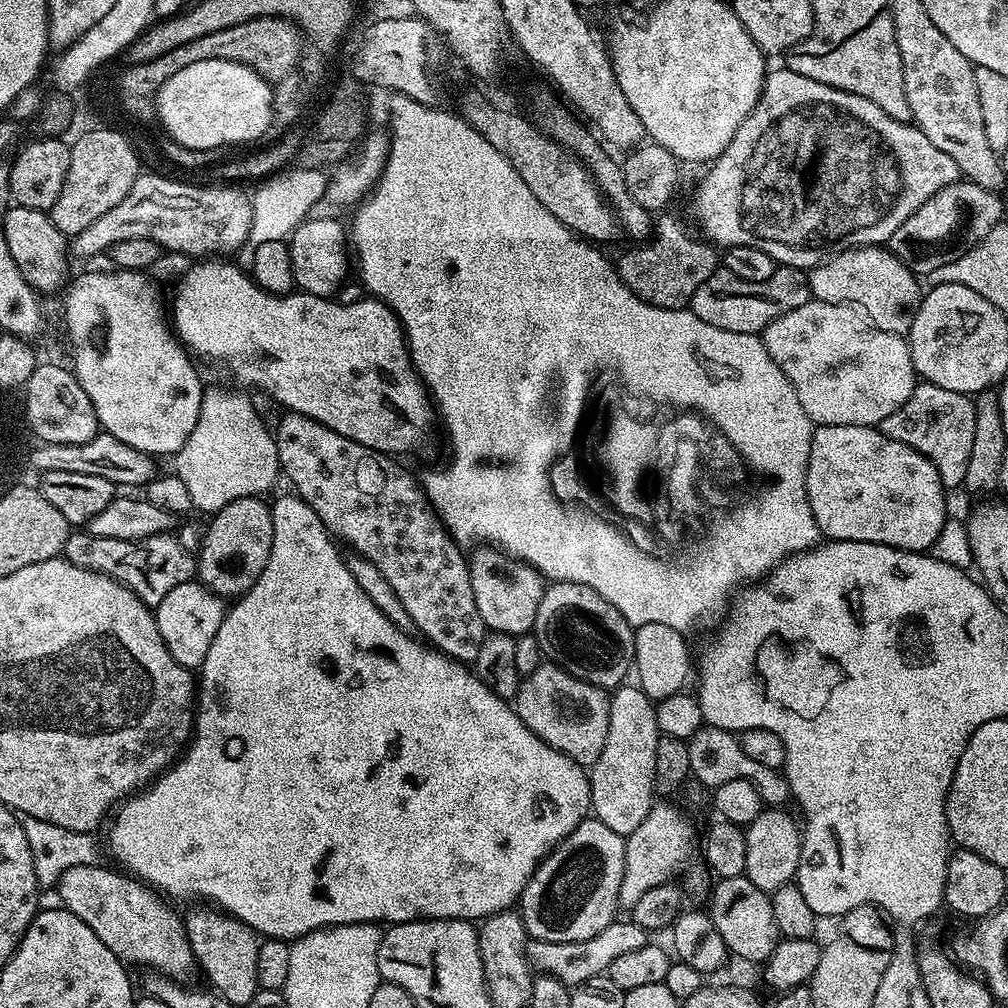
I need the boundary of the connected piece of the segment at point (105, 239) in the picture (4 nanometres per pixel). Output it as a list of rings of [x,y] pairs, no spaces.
[[[168,176],[136,177],[134,186],[114,210],[106,210],[102,218],[90,222],[86,230],[71,237],[70,256],[73,261],[88,260],[99,252],[107,253],[118,242],[126,242],[130,238],[146,238],[159,244],[161,249],[181,252],[192,258],[216,258],[221,254],[232,254],[235,248],[244,248],[248,242],[250,226],[252,225],[252,202],[249,193],[243,192],[240,186],[220,186],[224,188],[199,188],[196,184],[183,184],[180,180],[171,180]]]

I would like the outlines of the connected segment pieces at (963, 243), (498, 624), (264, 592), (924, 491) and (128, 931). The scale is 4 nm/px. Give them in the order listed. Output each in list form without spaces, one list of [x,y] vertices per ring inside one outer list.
[[[961,179],[922,202],[922,206],[918,206],[918,210],[890,234],[886,247],[911,272],[930,273],[972,248],[1002,222],[1000,198],[1000,192],[991,192],[970,180]]]
[[[480,550],[476,557],[471,557],[468,569],[470,570],[470,578],[472,579],[472,585],[474,586],[474,602],[478,602],[478,614],[482,614],[482,622],[484,623],[485,629],[488,632],[501,632],[507,636],[522,636],[531,633],[536,627],[536,615],[538,614],[538,602],[542,602],[544,597],[544,589],[546,587],[545,577],[541,576],[536,569],[531,568],[528,564],[524,563],[523,560],[518,560],[510,556],[501,554],[496,550]]]
[[[289,494],[280,496],[270,504],[272,521],[274,522],[274,542],[270,550],[270,558],[266,558],[266,570],[250,586],[245,596],[239,597],[236,604],[227,609],[224,614],[222,626],[218,626],[218,634],[214,642],[210,642],[210,654],[206,654],[204,665],[198,669],[198,707],[196,710],[196,723],[191,741],[184,749],[179,760],[166,772],[161,772],[155,780],[140,789],[139,792],[128,797],[115,809],[111,817],[112,825],[108,828],[108,848],[116,855],[117,860],[124,866],[123,871],[129,877],[151,886],[157,893],[165,892],[176,900],[192,900],[200,895],[204,902],[211,902],[217,909],[223,910],[229,916],[246,922],[261,937],[269,940],[287,940],[289,942],[305,936],[307,932],[313,932],[319,928],[330,928],[334,924],[374,924],[383,922],[385,925],[404,924],[408,920],[467,920],[469,922],[483,921],[486,916],[493,916],[496,912],[511,909],[519,901],[524,888],[530,882],[534,870],[540,865],[540,861],[578,827],[589,815],[592,807],[590,798],[589,773],[581,765],[573,762],[566,754],[554,750],[546,742],[542,742],[531,730],[518,718],[515,707],[509,701],[498,698],[490,689],[476,677],[471,667],[465,666],[459,660],[453,660],[451,656],[445,656],[439,650],[433,650],[427,643],[421,642],[415,635],[398,630],[370,598],[366,598],[366,590],[354,582],[354,574],[350,574],[347,559],[336,547],[337,541],[330,535],[328,528],[318,518],[318,514],[306,503],[301,496]]]
[[[819,425],[810,442],[806,490],[810,510],[814,510],[814,518],[828,540],[874,542],[907,552],[924,552],[931,549],[942,526],[950,519],[948,500],[944,497],[946,489],[940,483],[938,470],[910,446],[886,438],[876,426]]]
[[[100,864],[70,866],[60,876],[59,903],[70,914],[82,918],[119,960],[129,965],[145,964],[145,969],[169,978],[184,978],[194,968],[194,961],[183,919],[167,912],[143,883],[104,867]]]

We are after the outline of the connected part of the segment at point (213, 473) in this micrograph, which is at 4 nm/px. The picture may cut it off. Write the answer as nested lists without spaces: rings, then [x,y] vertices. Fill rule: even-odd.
[[[209,387],[204,393],[204,401],[200,407],[200,413],[198,414],[198,422],[194,426],[194,430],[190,434],[190,438],[186,438],[186,442],[180,448],[180,451],[175,453],[174,461],[176,460],[176,468],[174,468],[174,474],[178,478],[182,478],[182,482],[186,482],[186,490],[190,490],[190,498],[192,499],[193,509],[208,512],[207,514],[215,514],[222,506],[226,506],[230,502],[234,502],[240,498],[246,498],[247,496],[263,497],[264,492],[268,492],[272,488],[272,464],[274,468],[274,436],[264,425],[262,417],[256,413],[256,408],[252,405],[252,400],[247,396],[249,393],[244,390],[236,390],[240,392],[227,392],[224,388],[211,388]]]

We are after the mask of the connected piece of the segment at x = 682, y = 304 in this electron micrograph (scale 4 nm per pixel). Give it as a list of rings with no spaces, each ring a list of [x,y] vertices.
[[[668,214],[655,217],[654,235],[646,246],[632,246],[636,248],[618,260],[618,271],[622,282],[626,282],[638,298],[663,308],[686,308],[692,303],[694,290],[718,271],[718,252],[707,239],[695,240],[680,225],[678,217],[664,215]]]

